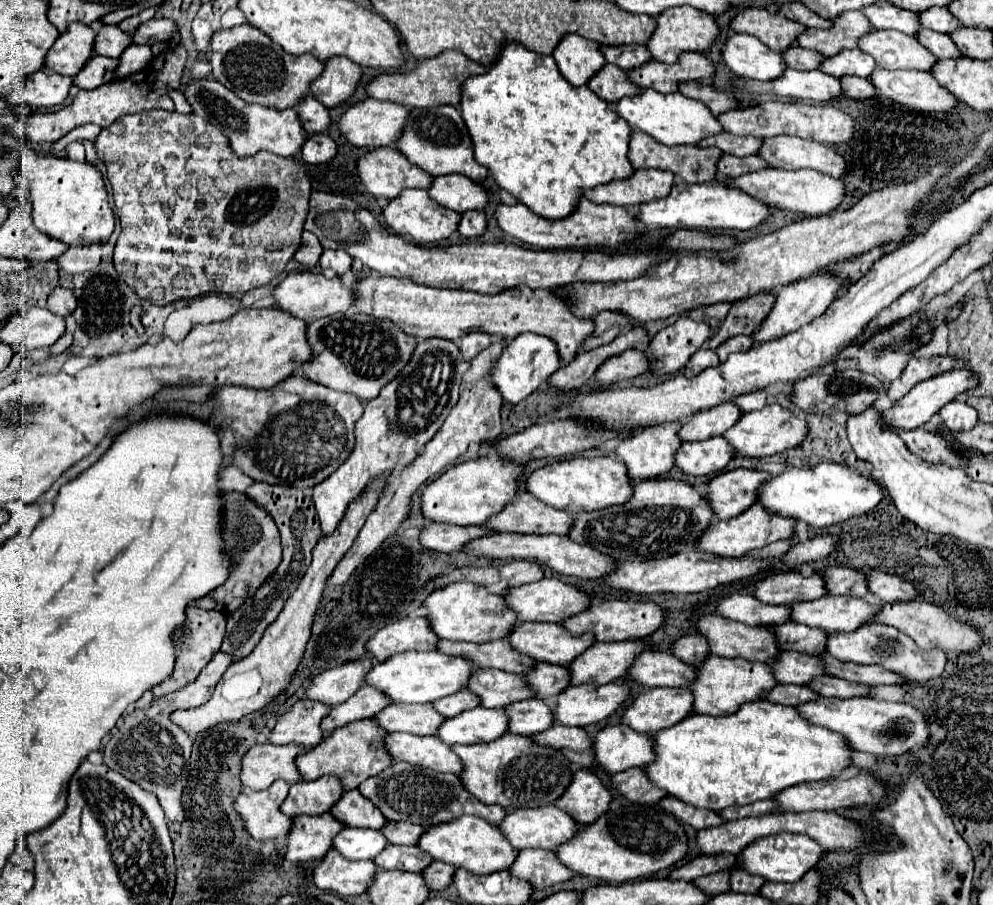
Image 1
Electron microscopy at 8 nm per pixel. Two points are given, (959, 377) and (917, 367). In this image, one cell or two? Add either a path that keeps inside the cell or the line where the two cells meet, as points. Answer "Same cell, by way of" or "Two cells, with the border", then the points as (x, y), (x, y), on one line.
Two cells, with the border (894, 403), (908, 394), (916, 384), (934, 378), (934, 376), (938, 376), (938, 374), (948, 370), (953, 370), (960, 364)

